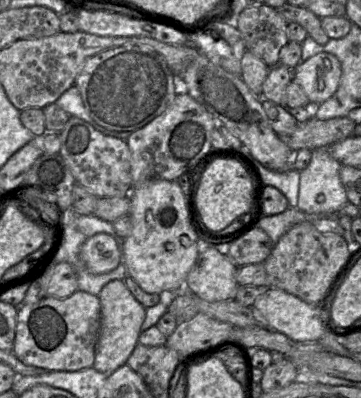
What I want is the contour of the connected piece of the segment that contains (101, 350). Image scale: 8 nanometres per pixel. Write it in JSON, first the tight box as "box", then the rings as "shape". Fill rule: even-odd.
{"box":[93,280,146,374],"shape":[[[123,280],[108,282],[99,294],[101,322],[93,367],[102,373],[112,374],[127,360],[138,344],[146,308],[133,296]]]}

